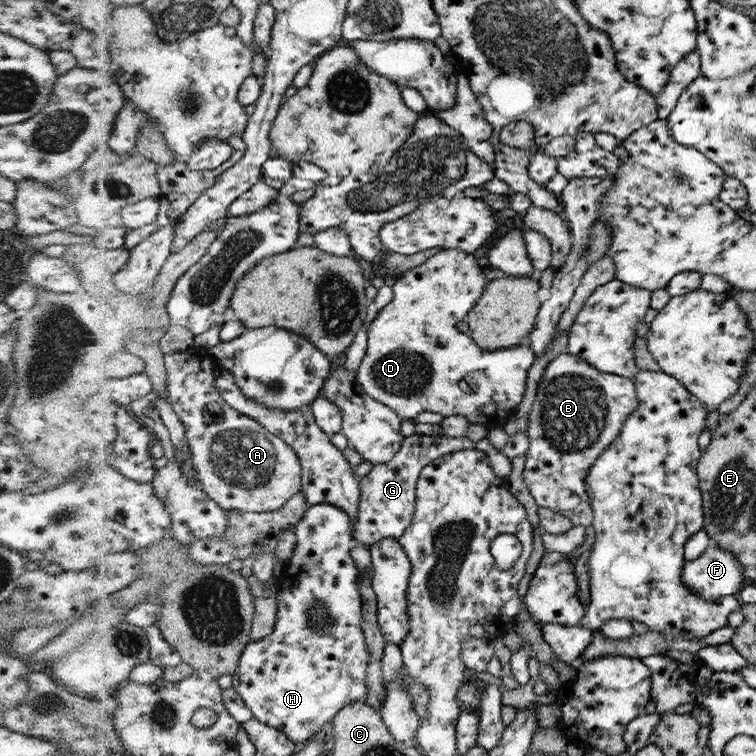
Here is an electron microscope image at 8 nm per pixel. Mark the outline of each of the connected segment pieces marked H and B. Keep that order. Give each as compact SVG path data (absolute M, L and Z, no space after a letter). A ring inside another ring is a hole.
M318 504L309 508L309 512L304 520L296 527L298 541L295 553L288 559L287 563L281 565L279 573L281 583L279 583L280 609L276 630L269 636L260 640L253 640L244 651L241 667L234 675L234 687L242 695L242 698L248 703L248 706L254 711L255 717L264 724L273 725L274 728L282 729L290 739L296 743L306 744L310 741L318 730L322 729L324 724L332 722L335 716L346 708L346 705L353 702L365 702L367 699L366 671L369 665L369 650L366 646L365 636L362 632L362 600L358 592L358 570L350 558L350 548L352 548L352 532L350 532L350 514L344 508L332 504Z
M570 352L557 355L545 368L529 412L529 449L522 478L538 507L551 508L556 514L570 518L572 526L589 527L593 524L593 506L586 492L586 477L596 459L618 438L629 416L638 408L637 385L629 378L602 372L582 356Z

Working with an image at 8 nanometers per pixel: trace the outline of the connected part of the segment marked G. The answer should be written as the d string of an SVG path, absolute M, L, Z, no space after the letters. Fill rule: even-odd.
M414 433L405 437L401 450L394 456L393 460L384 465L374 465L369 474L362 477L362 497L358 507L358 519L354 525L354 540L360 544L371 545L382 541L384 538L399 540L402 534L413 523L416 501L417 483L424 469L434 460L466 449L478 449L484 452L497 476L506 479L512 472L511 459L502 455L500 449L490 443L489 436L477 442L472 442L466 435L452 438L449 436L426 436Z

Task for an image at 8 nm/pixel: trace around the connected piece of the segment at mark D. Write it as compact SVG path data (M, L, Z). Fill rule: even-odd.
M457 248L441 249L436 254L433 254L425 264L400 273L392 286L393 297L390 304L387 304L372 321L372 324L366 328L366 333L369 336L367 349L358 370L355 372L357 383L362 387L362 390L374 400L385 404L388 408L393 409L394 412L399 413L404 419L414 421L421 412L439 412L445 418L452 415L465 416L470 424L483 424L488 429L503 427L514 416L516 407L521 404L521 400L525 396L529 368L533 366L533 362L537 359L537 356L528 342L523 342L517 347L489 351L488 349L480 348L470 334L458 331L456 324L476 306L478 299L483 295L485 286L486 278L482 274L482 270L480 270L474 254L464 254L464 252Z

